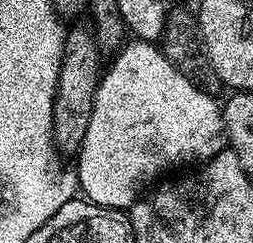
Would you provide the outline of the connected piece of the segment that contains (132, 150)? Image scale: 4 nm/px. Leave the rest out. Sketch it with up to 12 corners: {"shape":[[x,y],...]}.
{"shape":[[155,43],[105,67],[76,154],[126,210],[227,145],[222,106]]}

